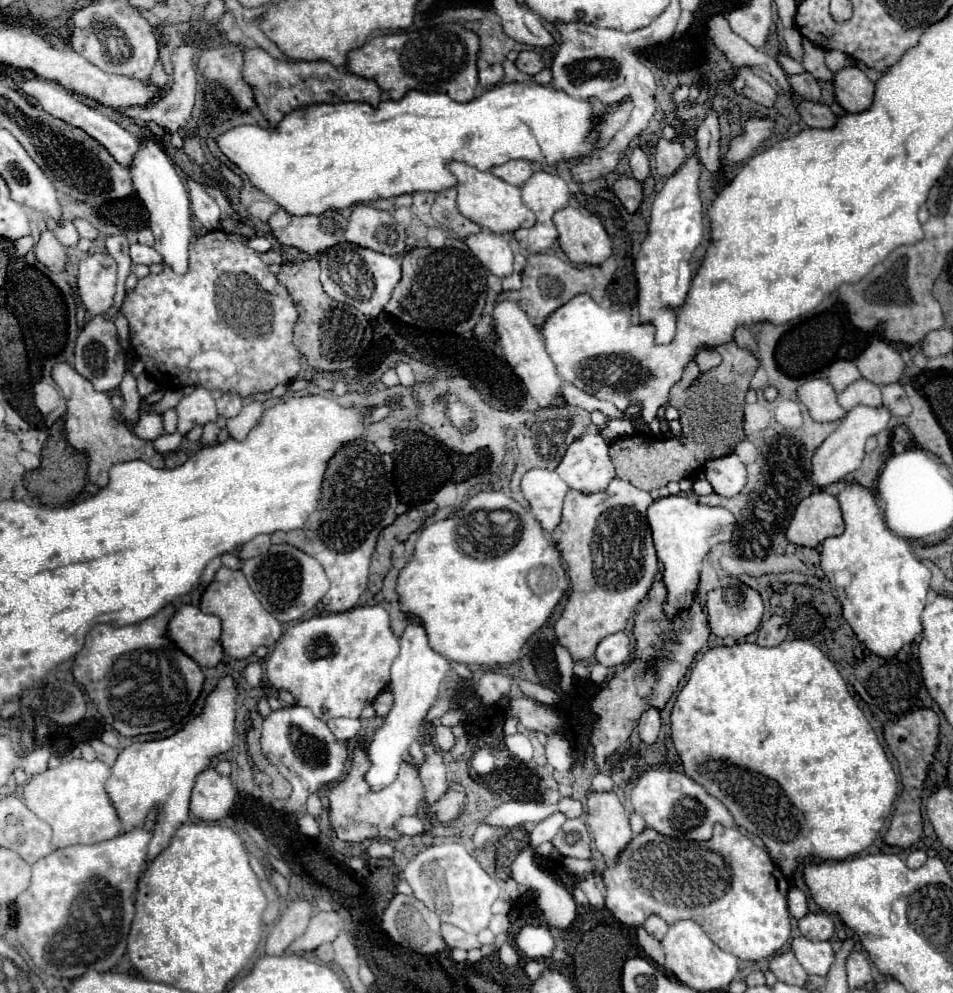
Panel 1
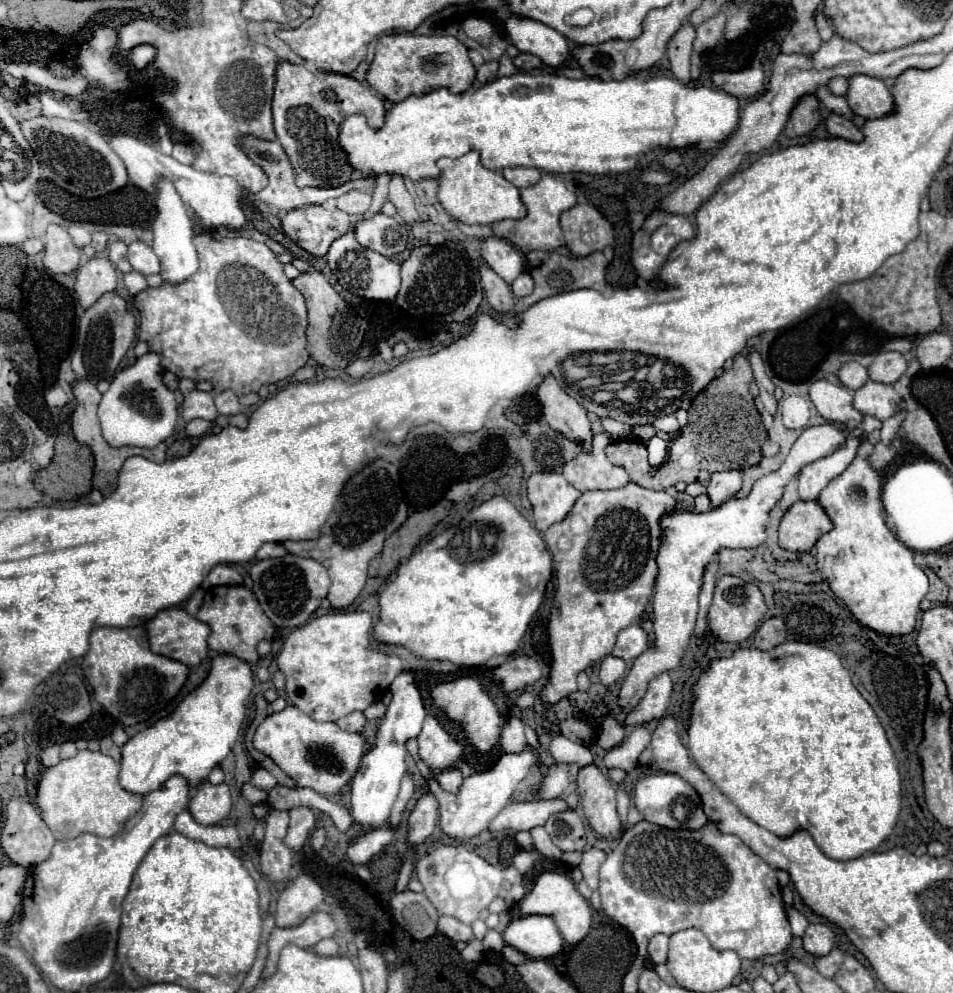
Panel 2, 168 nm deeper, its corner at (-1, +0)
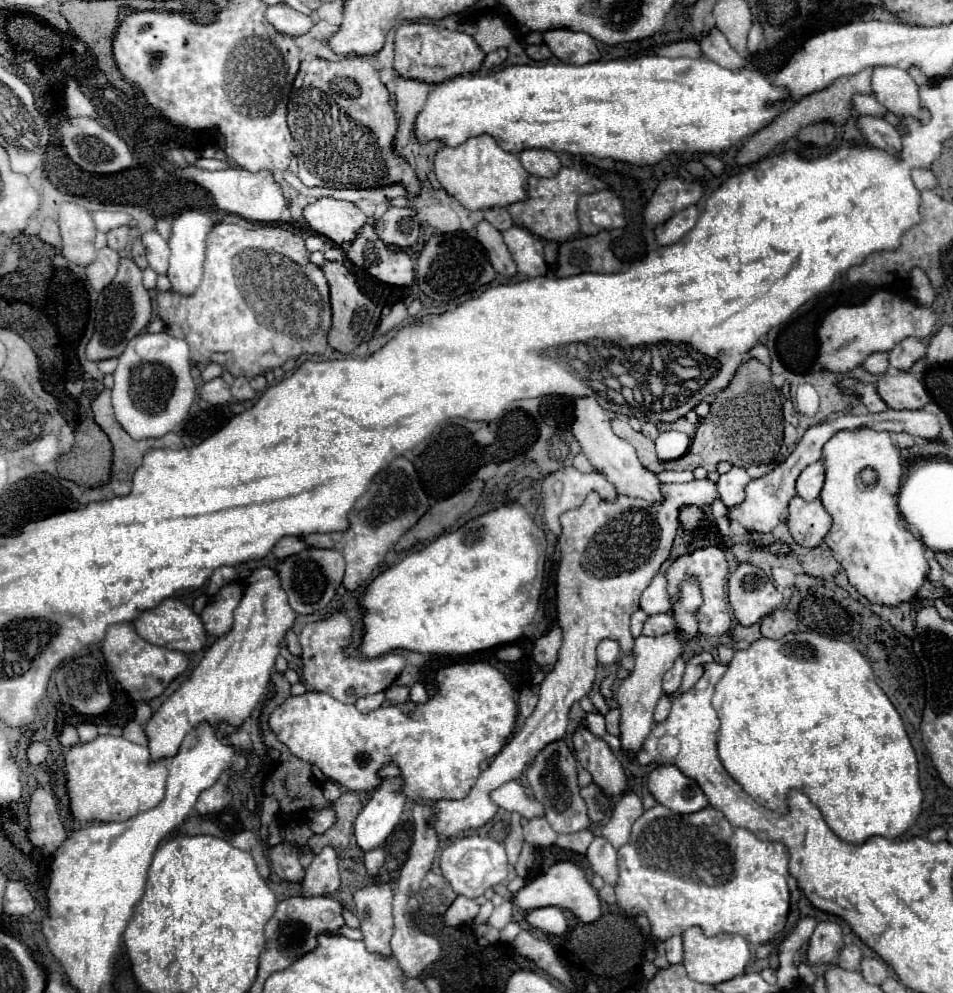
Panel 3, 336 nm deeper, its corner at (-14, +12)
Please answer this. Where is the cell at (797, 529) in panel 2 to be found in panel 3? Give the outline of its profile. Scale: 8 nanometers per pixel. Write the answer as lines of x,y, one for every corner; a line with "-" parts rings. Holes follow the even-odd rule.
795,496
789,502
789,516
787,516
787,526
791,536
795,538
797,544
801,546
819,546
825,538
825,534
831,528
831,516
823,508
821,500
805,502
803,498

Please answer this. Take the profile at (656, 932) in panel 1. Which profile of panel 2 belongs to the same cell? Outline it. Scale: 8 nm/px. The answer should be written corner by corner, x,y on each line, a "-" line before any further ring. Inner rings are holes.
656,934
648,942
648,954
654,964
666,962
666,952
668,952
668,936
666,934

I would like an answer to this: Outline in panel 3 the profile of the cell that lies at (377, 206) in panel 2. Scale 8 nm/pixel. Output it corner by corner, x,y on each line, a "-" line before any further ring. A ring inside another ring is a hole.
373,220
359,230
359,236
351,242
347,250
347,258
359,266
365,268
371,276
385,284
395,286
411,286
415,278
415,268
411,258
403,250
389,250
383,240
375,234

